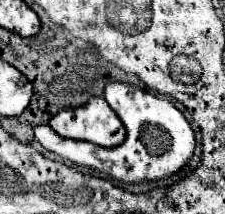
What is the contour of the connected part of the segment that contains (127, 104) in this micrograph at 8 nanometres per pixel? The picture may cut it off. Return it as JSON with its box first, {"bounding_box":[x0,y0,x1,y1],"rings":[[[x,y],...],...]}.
{"bounding_box":[35,83,195,183],"rings":[[[107,83],[105,85],[105,101],[113,107],[117,117],[127,123],[127,137],[119,147],[105,149],[99,145],[89,145],[87,141],[63,139],[49,125],[37,125],[35,139],[49,151],[59,157],[97,169],[117,181],[123,183],[143,183],[143,181],[161,181],[175,173],[179,173],[193,157],[195,151],[195,135],[185,119],[185,115],[167,99],[159,99],[147,91],[141,91],[129,83]]]}

